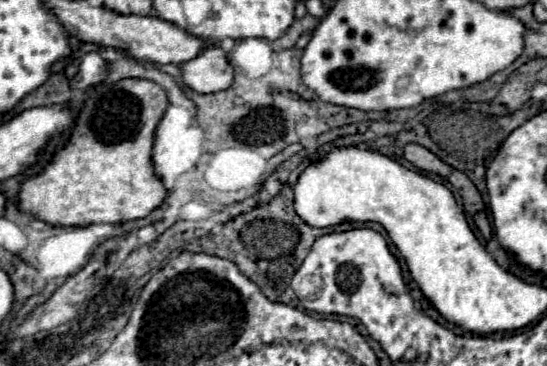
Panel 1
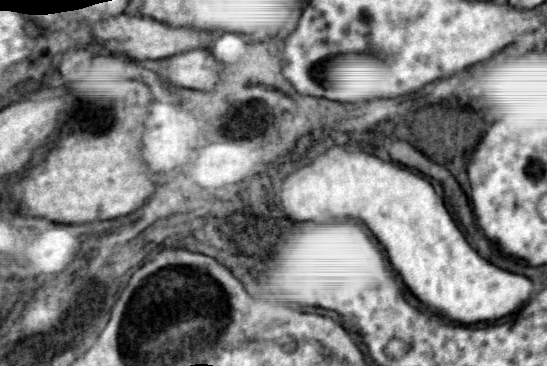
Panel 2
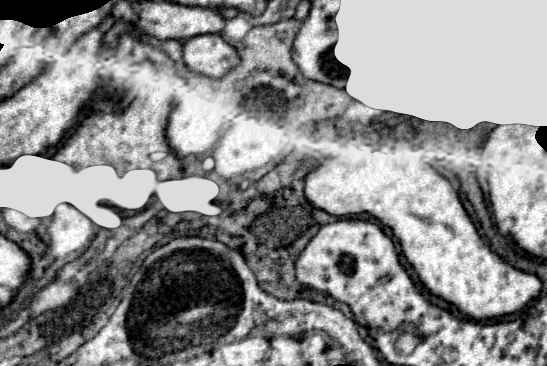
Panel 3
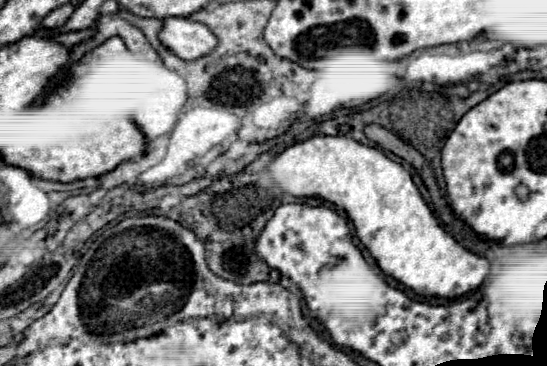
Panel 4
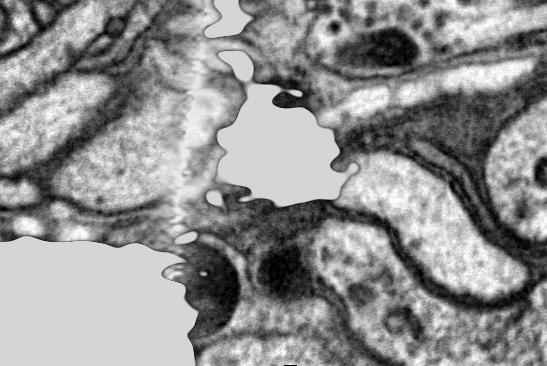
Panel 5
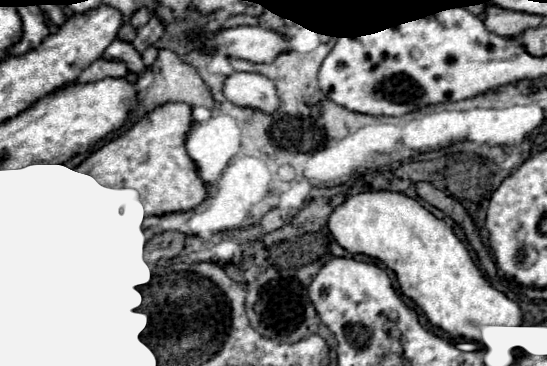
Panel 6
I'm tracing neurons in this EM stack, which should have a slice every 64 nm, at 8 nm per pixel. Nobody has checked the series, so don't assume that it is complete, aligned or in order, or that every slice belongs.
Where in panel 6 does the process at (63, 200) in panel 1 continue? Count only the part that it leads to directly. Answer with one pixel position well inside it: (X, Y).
(146, 171)

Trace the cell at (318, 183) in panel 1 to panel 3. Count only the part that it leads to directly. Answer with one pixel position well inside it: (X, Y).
(438, 238)

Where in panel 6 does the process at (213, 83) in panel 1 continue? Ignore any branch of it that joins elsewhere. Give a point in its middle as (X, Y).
(243, 89)

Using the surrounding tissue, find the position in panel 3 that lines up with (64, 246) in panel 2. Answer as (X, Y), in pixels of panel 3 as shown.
(78, 225)

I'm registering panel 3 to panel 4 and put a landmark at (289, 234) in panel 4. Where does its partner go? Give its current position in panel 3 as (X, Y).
(337, 254)

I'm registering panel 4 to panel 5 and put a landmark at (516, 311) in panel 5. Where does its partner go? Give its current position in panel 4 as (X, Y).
(473, 304)

